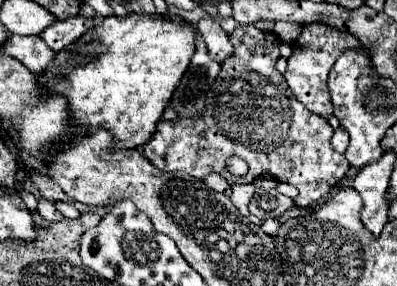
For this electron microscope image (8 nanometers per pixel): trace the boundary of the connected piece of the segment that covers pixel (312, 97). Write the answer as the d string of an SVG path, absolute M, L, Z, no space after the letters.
M312 22L302 28L302 34L298 40L292 44L294 52L288 58L288 70L284 72L284 80L288 82L290 90L294 96L312 112L324 116L326 120L332 116L332 102L330 102L330 92L328 92L328 72L338 60L338 56L346 50L358 50L366 58L372 58L374 50L366 48L360 40L356 40L350 32L342 32L334 26L328 26L324 22Z

